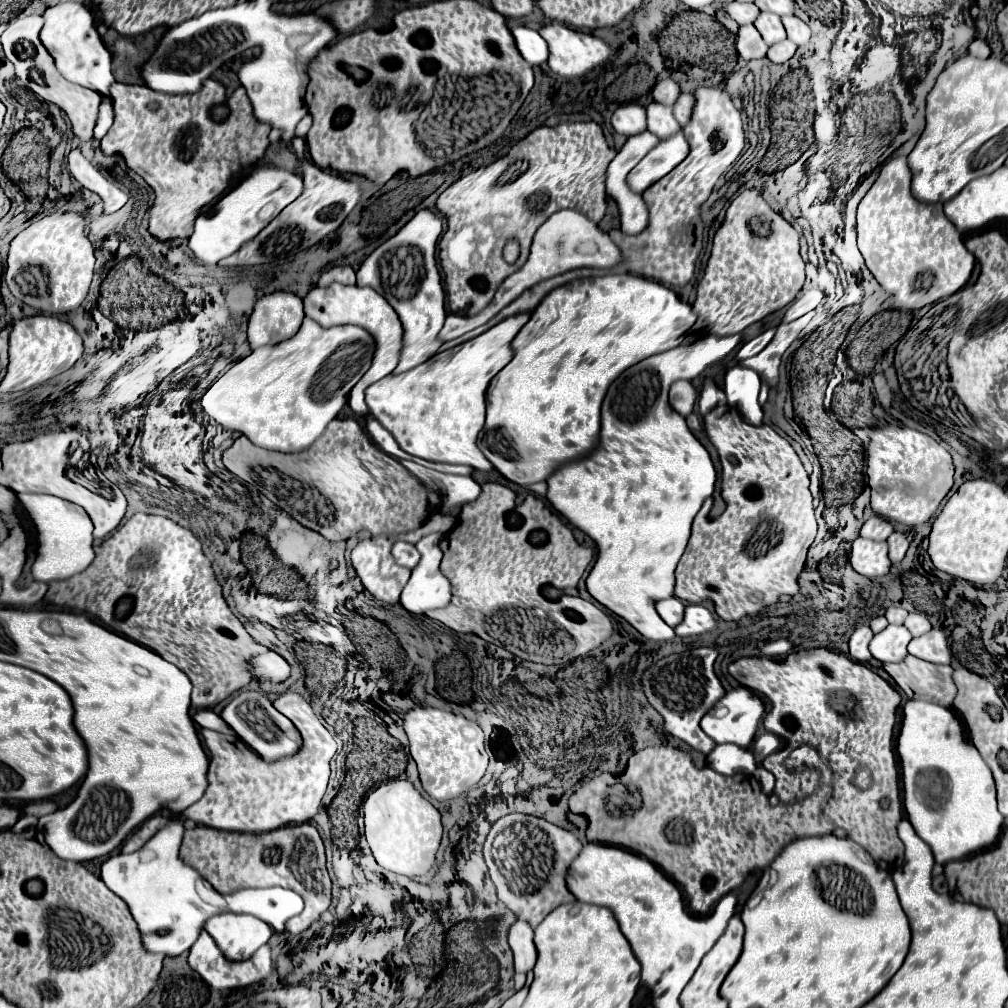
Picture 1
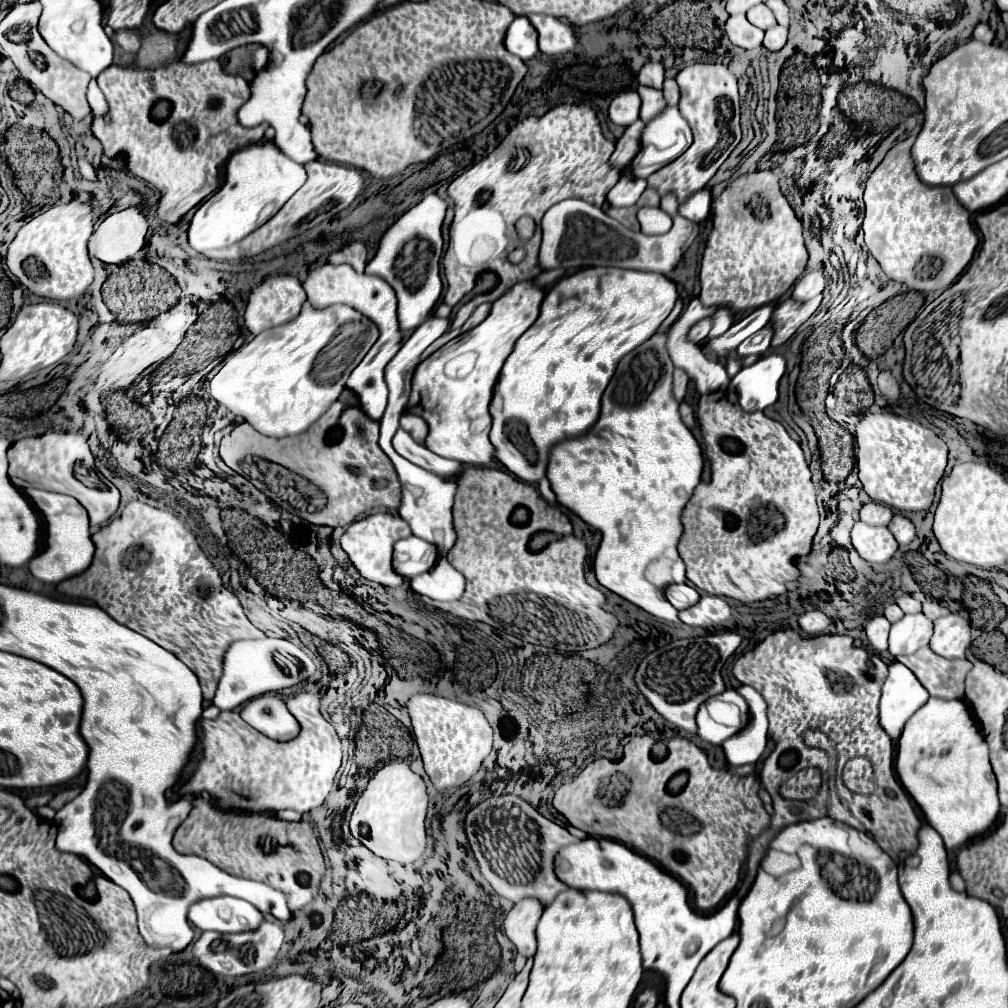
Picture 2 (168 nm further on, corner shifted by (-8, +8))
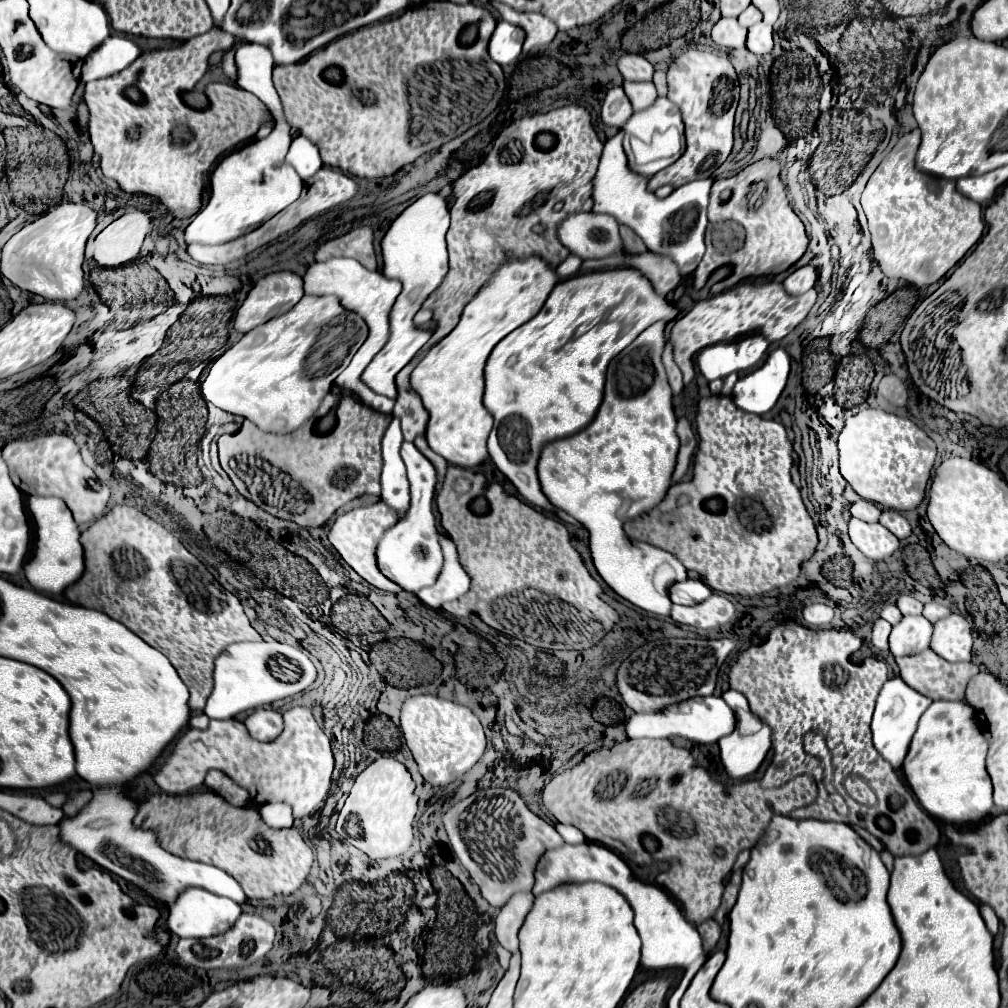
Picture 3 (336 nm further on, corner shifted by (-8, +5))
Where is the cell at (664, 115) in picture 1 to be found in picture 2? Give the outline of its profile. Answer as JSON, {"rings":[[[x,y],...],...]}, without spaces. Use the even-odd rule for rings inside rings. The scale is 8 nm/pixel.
{"rings":[[[638,85],[636,91],[638,91],[640,99],[642,99],[642,105],[640,105],[640,119],[642,121],[650,121],[652,117],[656,117],[666,107],[662,91],[650,89],[650,87],[642,87],[642,85]]]}

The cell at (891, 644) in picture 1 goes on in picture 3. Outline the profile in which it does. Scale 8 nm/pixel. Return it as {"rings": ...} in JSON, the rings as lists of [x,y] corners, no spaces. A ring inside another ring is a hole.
{"rings":[[[904,616],[890,634],[890,652],[894,656],[920,654],[930,646],[934,626],[924,616]]]}

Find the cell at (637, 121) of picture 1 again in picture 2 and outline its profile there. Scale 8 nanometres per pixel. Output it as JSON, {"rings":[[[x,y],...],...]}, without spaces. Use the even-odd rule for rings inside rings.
{"rings":[[[636,91],[618,93],[608,107],[610,121],[622,127],[628,127],[630,123],[638,121],[638,113],[640,113],[640,97]]]}

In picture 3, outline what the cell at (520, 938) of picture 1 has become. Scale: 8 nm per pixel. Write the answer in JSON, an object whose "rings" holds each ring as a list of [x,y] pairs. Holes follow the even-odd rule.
{"rings":[[[518,892],[514,894],[506,906],[502,906],[498,918],[496,918],[496,938],[506,950],[514,950],[514,938],[518,938],[518,932],[532,910],[534,894],[532,892]]]}

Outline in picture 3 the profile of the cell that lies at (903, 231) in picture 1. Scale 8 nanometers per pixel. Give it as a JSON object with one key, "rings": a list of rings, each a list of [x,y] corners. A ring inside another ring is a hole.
{"rings":[[[920,130],[904,134],[894,150],[880,162],[862,192],[868,216],[874,260],[888,278],[902,278],[916,288],[940,282],[984,232],[982,210],[956,192],[954,180],[934,180],[914,168]]]}

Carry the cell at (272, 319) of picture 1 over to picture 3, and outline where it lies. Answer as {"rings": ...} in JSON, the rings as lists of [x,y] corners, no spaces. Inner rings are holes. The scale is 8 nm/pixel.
{"rings":[[[274,272],[260,278],[238,308],[234,328],[242,334],[292,310],[304,296],[302,278],[294,272]]]}

